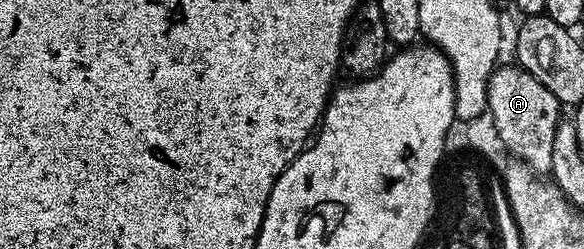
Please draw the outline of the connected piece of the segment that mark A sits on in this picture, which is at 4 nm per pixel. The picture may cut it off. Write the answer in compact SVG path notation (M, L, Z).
M517 65L502 66L495 66L486 90L499 139L515 160L527 163L533 171L549 172L552 165L552 141L560 122L559 101L524 68Z

